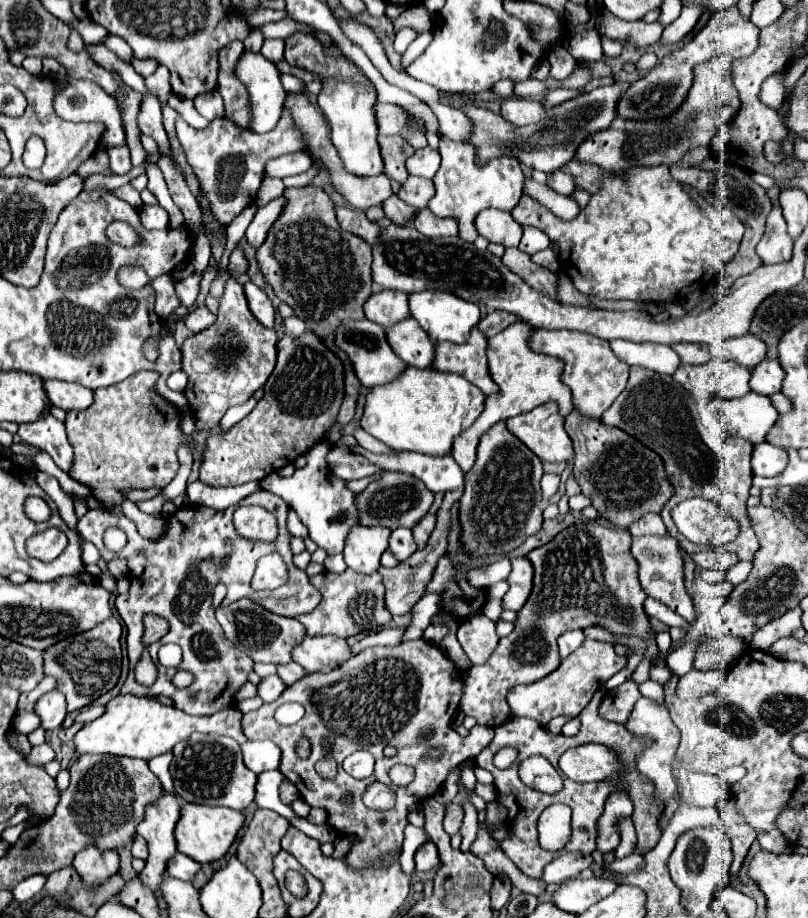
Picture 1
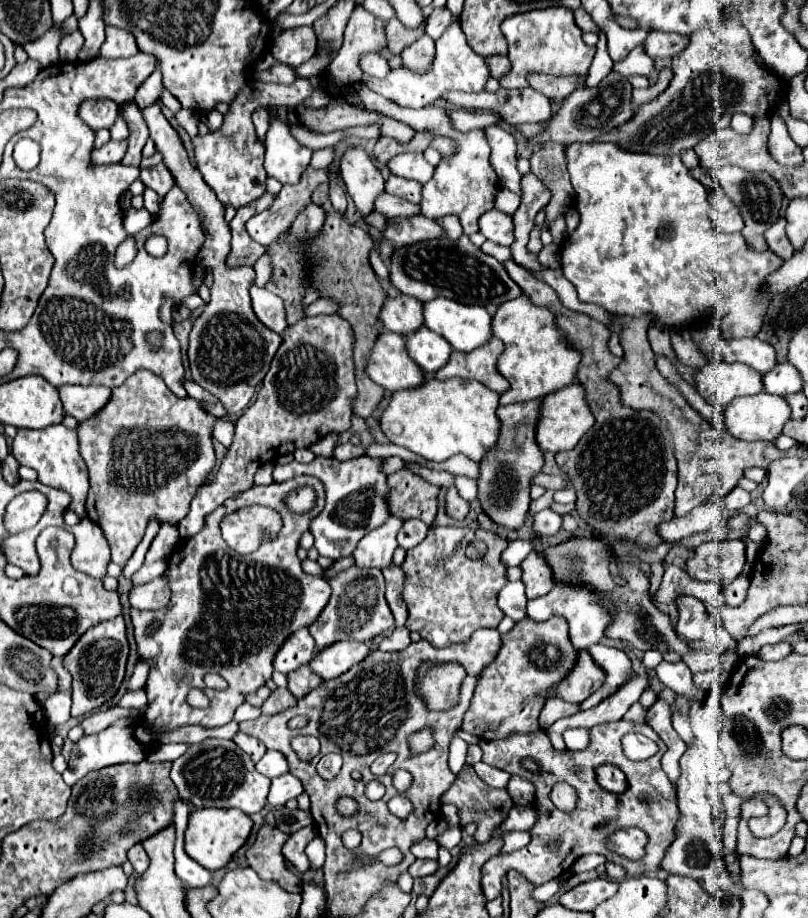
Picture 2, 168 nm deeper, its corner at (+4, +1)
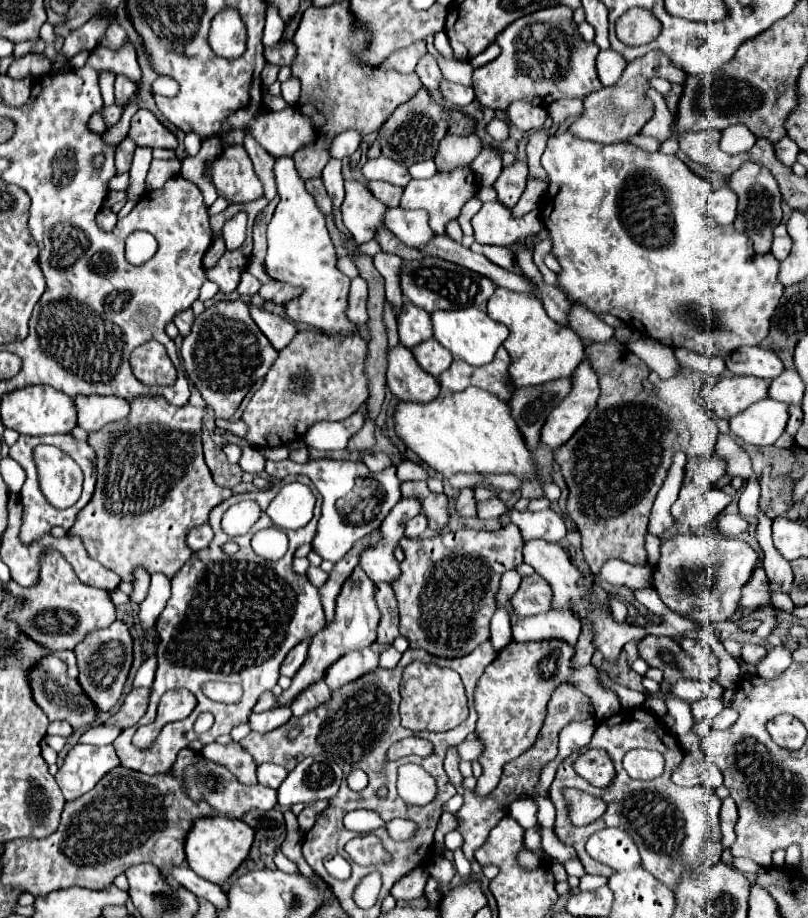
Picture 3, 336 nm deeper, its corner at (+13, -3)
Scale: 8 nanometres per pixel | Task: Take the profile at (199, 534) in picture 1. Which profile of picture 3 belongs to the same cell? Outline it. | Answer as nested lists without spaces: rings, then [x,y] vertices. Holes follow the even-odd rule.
[[[295,475],[283,481],[275,481],[271,487],[255,491],[255,493],[241,493],[233,495],[227,501],[219,503],[211,511],[209,525],[215,533],[213,543],[205,551],[197,551],[193,559],[173,577],[173,593],[171,599],[167,601],[167,607],[163,609],[159,617],[159,647],[155,651],[159,667],[155,675],[155,683],[151,687],[151,703],[145,713],[145,717],[135,725],[129,727],[127,731],[121,731],[121,735],[113,741],[115,753],[121,759],[121,765],[139,773],[155,775],[155,773],[171,773],[171,767],[175,763],[175,757],[181,749],[189,747],[197,733],[193,731],[193,723],[201,713],[213,713],[215,723],[209,731],[203,733],[201,743],[209,745],[213,743],[219,735],[231,733],[235,725],[247,723],[249,715],[263,691],[269,691],[277,685],[279,679],[279,667],[283,659],[287,657],[287,651],[301,643],[303,639],[311,639],[315,633],[319,633],[325,627],[325,615],[323,615],[323,605],[321,605],[321,595],[319,589],[315,589],[307,575],[299,575],[293,569],[293,553],[299,545],[311,543],[315,537],[317,521],[321,517],[322,497],[311,483],[309,477],[305,475]],[[289,481],[299,481],[305,483],[316,497],[314,515],[311,521],[303,527],[303,531],[285,531],[289,537],[289,551],[283,559],[279,561],[267,561],[259,557],[251,549],[251,533],[243,537],[233,537],[233,541],[239,547],[239,551],[233,557],[225,557],[221,553],[221,543],[229,541],[221,531],[221,515],[237,501],[243,499],[253,499],[259,503],[263,509],[261,519],[255,523],[253,531],[273,527],[273,521],[265,513],[273,497],[279,493],[279,489],[289,483]],[[227,559],[227,561],[225,561]],[[195,665],[215,665],[215,667],[195,667]],[[207,681],[225,681],[225,683],[239,683],[243,687],[243,697],[235,705],[225,705],[225,703],[215,703],[209,697],[201,693],[201,685]],[[185,687],[193,691],[193,695],[199,699],[197,709],[183,721],[177,723],[167,723],[161,731],[161,735],[155,739],[155,743],[141,751],[135,749],[131,743],[133,733],[137,727],[147,725],[155,719],[155,711],[159,705],[159,699],[165,691],[169,689],[179,689]]]

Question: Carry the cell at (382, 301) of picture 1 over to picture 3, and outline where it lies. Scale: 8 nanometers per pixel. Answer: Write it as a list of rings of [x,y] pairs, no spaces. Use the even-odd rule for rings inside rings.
[[[405,303],[403,311],[399,313],[399,341],[401,345],[405,345],[407,349],[433,339],[433,331],[431,331],[431,315],[419,307],[415,307],[413,303]]]

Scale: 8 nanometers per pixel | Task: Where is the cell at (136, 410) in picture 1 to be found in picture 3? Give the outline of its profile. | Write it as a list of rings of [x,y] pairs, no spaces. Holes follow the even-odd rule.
[[[137,397],[129,403],[131,413],[127,419],[109,423],[89,437],[89,445],[97,451],[99,477],[93,499],[83,507],[83,511],[79,511],[75,527],[71,527],[67,535],[81,537],[87,553],[107,569],[119,573],[123,579],[131,579],[131,573],[137,567],[143,567],[149,574],[163,573],[173,579],[183,563],[193,555],[193,549],[187,545],[187,533],[193,527],[205,525],[211,509],[233,493],[213,481],[209,467],[203,461],[203,409],[193,405],[173,407],[163,397]]]

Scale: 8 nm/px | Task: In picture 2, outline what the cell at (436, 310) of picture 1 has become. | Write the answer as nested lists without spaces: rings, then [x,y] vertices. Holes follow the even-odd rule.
[[[436,297],[424,303],[424,325],[430,331],[442,335],[452,345],[454,351],[472,351],[484,345],[492,337],[490,323],[492,323],[492,317],[480,305],[462,305],[462,303],[456,303],[454,299],[444,299],[444,297]]]

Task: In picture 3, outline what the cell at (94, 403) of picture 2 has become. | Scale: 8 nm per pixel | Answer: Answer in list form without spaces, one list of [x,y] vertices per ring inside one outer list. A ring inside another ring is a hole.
[[[79,395],[75,397],[79,427],[87,431],[99,431],[107,423],[125,419],[129,415],[129,403],[119,397],[99,397],[99,395]]]

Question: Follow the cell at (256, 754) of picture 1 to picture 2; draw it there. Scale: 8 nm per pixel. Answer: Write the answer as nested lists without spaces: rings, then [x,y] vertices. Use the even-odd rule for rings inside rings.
[[[268,749],[254,767],[256,767],[256,771],[260,771],[266,777],[276,777],[276,775],[288,773],[288,763],[286,763],[284,755],[278,751],[272,751],[272,749]]]

